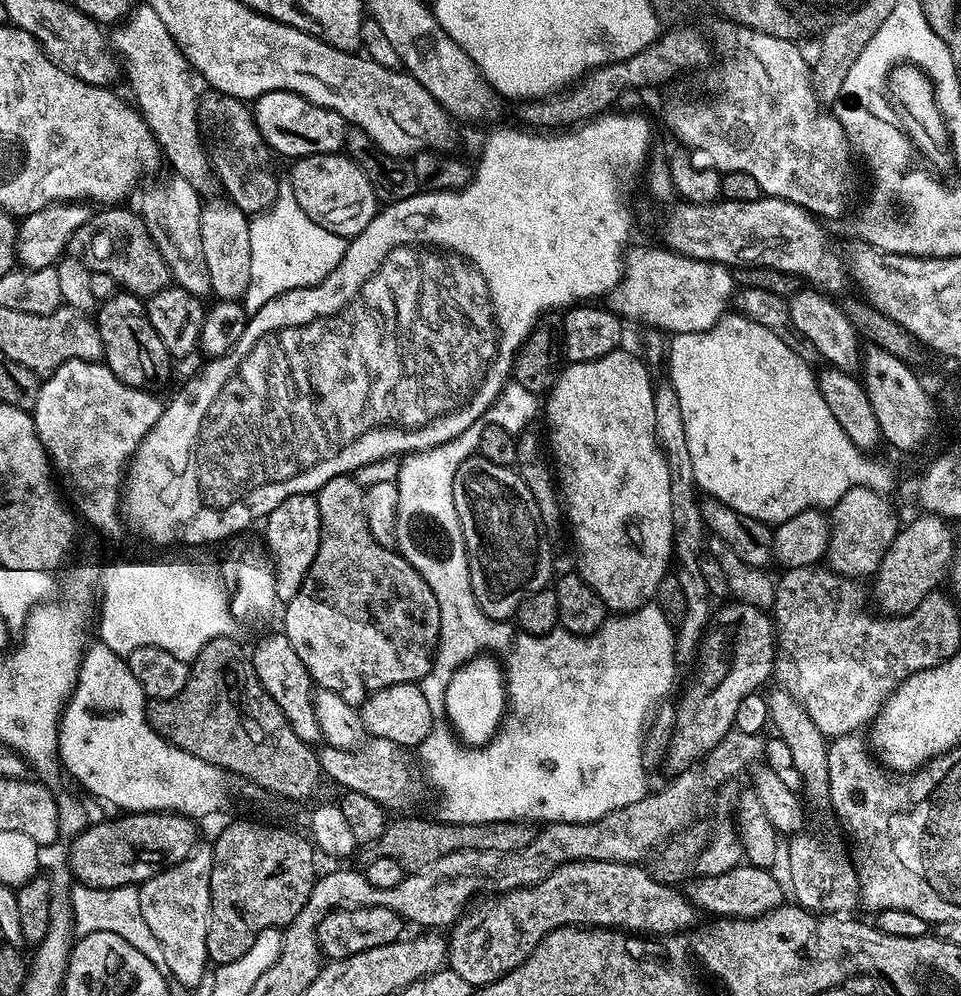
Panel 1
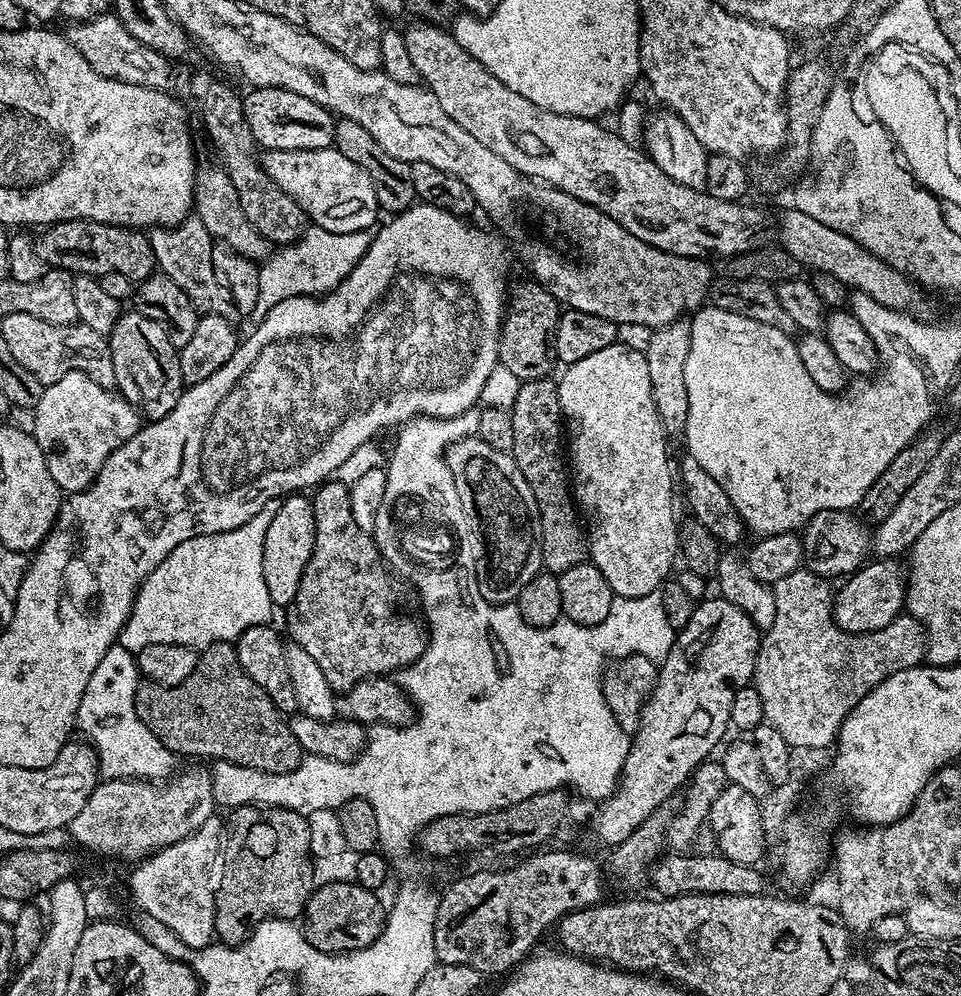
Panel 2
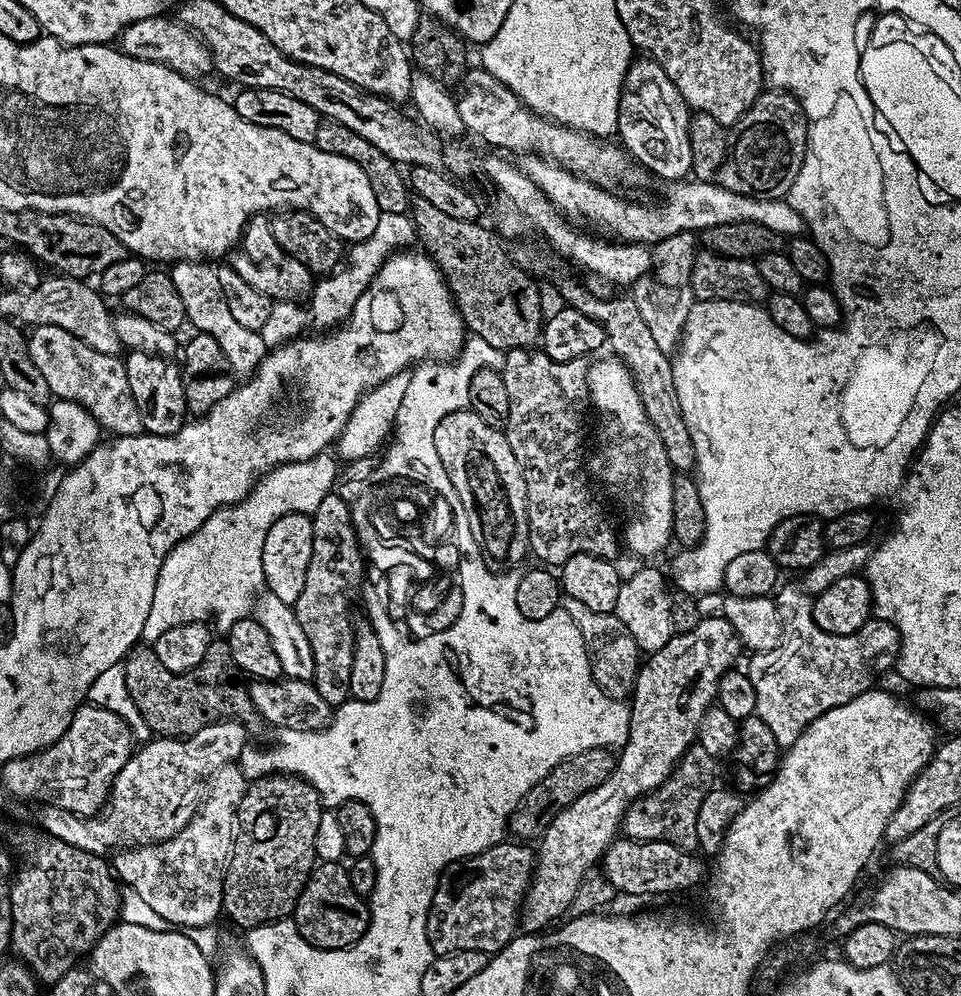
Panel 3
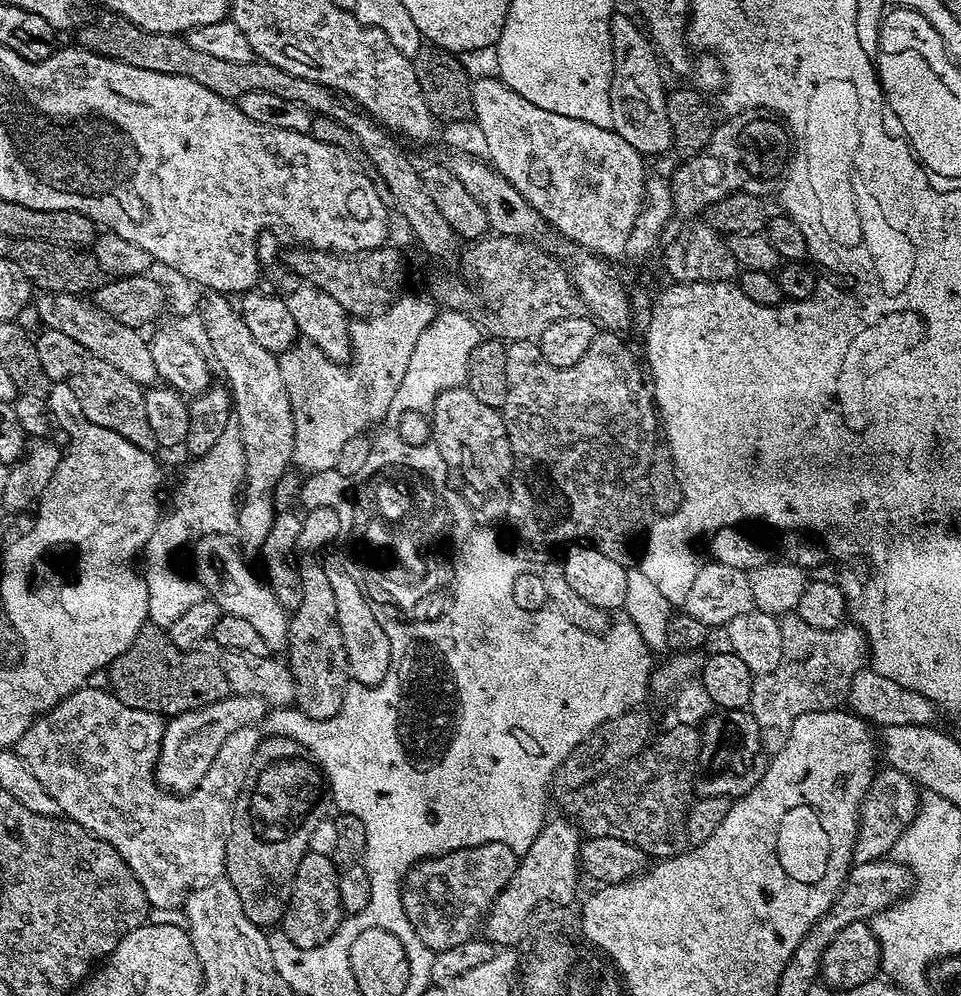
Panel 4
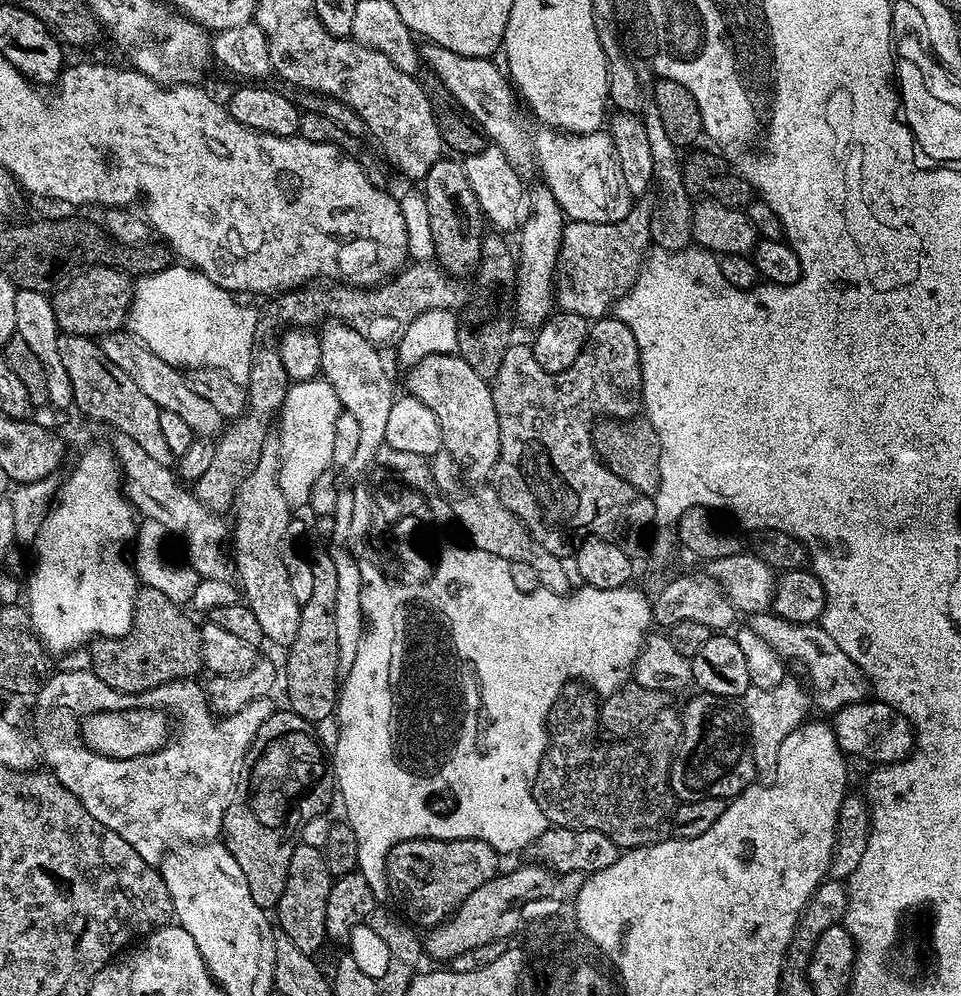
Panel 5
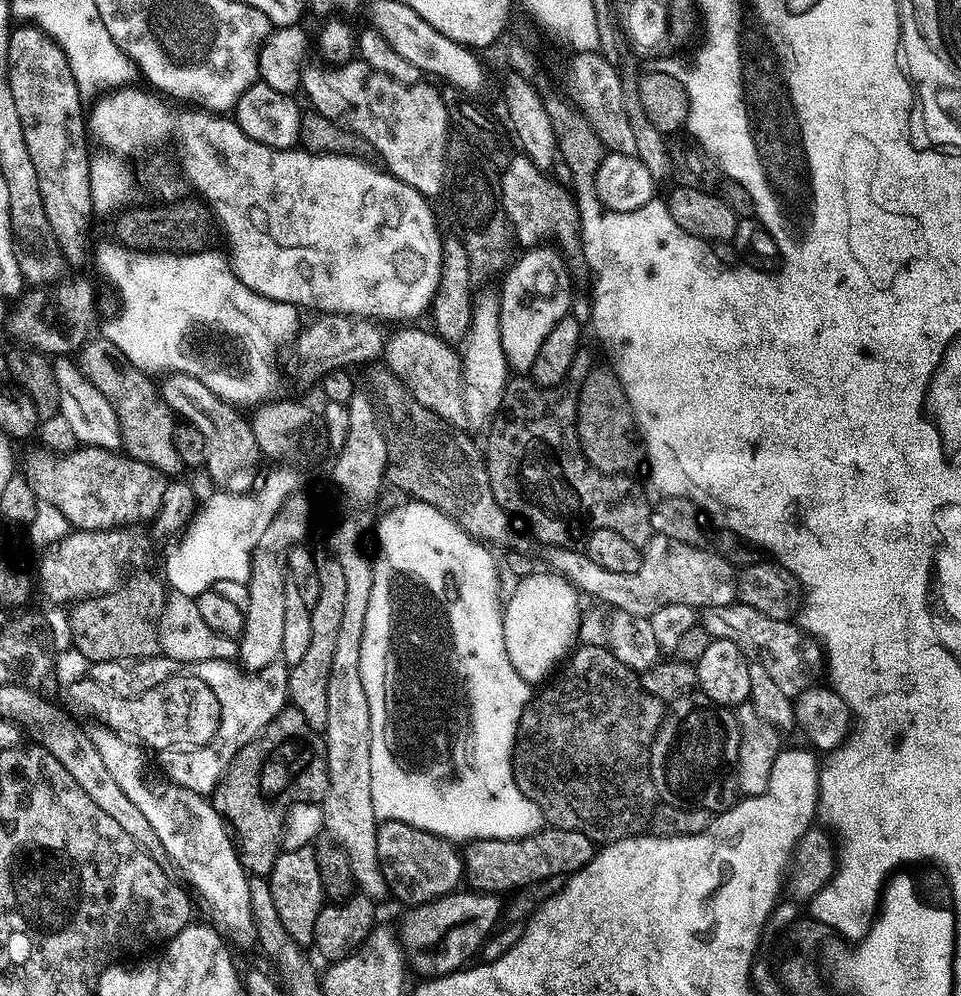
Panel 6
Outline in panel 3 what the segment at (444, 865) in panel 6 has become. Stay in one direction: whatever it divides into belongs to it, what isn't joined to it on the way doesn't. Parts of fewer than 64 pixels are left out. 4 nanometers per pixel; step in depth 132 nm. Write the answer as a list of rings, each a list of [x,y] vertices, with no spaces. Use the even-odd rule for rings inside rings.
[[[497,842],[484,852],[469,856],[459,864],[449,867],[440,876],[440,885],[436,888],[428,911],[428,941],[436,956],[445,956],[458,950],[495,954],[502,951],[512,941],[512,937],[517,935],[524,893],[528,891],[528,883],[532,880],[534,852],[527,843],[508,843]]]

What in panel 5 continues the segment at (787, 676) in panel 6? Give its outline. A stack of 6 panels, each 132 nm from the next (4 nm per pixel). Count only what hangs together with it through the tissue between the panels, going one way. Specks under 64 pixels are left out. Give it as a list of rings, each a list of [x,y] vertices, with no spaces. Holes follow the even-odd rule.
[[[757,612],[751,617],[750,626],[758,638],[763,638],[769,646],[774,646],[774,650],[789,664],[797,664],[802,671],[808,672],[807,683],[812,683],[813,693],[821,692],[828,699],[829,713],[835,714],[839,708],[845,708],[851,704],[861,703],[865,699],[864,695],[869,695],[870,685],[862,670],[846,658],[846,653],[842,651],[842,646],[826,634],[826,630],[819,623],[814,624],[791,624],[775,612]]]

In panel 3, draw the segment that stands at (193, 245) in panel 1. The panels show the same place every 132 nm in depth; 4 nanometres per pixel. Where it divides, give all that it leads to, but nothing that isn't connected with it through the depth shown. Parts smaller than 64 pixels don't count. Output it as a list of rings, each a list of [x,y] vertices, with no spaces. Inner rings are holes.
[[[181,260],[173,263],[170,275],[174,282],[174,290],[178,290],[178,298],[182,298],[187,323],[193,324],[196,332],[210,334],[210,338],[214,338],[214,342],[218,342],[218,346],[222,346],[233,373],[237,377],[247,378],[264,361],[266,355],[264,343],[259,332],[243,327],[230,314],[221,283],[218,282],[216,268],[208,264],[211,263],[200,260]]]

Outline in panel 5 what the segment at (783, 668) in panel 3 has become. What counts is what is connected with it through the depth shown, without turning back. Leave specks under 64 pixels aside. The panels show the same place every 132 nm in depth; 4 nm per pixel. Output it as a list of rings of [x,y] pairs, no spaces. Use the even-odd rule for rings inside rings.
[[[785,678],[782,682],[778,682],[778,686],[774,686],[770,690],[751,687],[744,691],[742,711],[746,717],[756,774],[761,781],[771,782],[776,779],[778,750],[782,746],[782,742],[786,742],[790,733],[809,719],[809,693],[806,691],[805,685],[801,684],[792,678]]]

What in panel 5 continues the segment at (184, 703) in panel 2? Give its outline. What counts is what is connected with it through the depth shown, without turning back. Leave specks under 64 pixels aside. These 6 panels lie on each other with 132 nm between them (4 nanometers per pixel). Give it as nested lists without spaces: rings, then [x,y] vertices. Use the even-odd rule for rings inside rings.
[[[141,587],[136,594],[136,605],[132,610],[132,628],[124,636],[106,636],[91,641],[92,664],[90,671],[106,686],[119,692],[152,692],[158,686],[169,684],[172,680],[187,680],[195,677],[196,671],[201,671],[200,630],[194,623],[187,624],[180,613],[181,605],[177,601],[166,598],[160,587]]]

